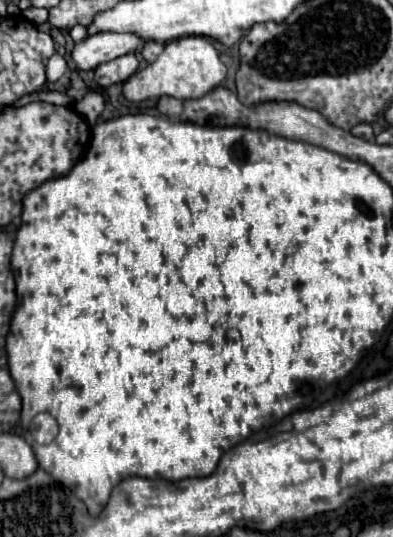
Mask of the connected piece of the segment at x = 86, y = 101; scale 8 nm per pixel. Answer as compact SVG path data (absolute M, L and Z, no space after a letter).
M90 91L79 103L77 103L77 111L86 118L89 126L94 127L97 118L104 110L101 94Z

